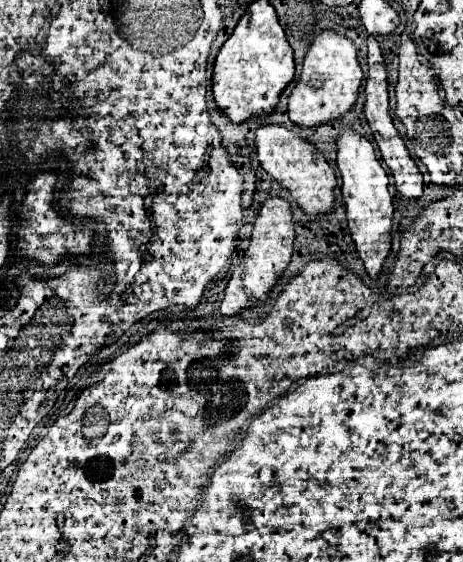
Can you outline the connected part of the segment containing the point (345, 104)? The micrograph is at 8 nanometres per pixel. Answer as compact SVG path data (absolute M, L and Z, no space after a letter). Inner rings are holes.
M323 30L307 48L301 78L289 96L289 118L299 126L317 126L339 118L355 104L361 80L363 72L353 40L335 30Z

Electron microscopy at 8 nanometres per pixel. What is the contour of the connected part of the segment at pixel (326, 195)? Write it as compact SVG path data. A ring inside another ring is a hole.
M261 124L255 130L255 146L257 146L257 158L263 170L271 178L275 178L283 188L289 188L297 204L307 214L319 214L329 212L333 206L333 188L335 188L335 172L325 160L325 156L311 144L309 140L301 138L293 130L281 126L281 124Z

